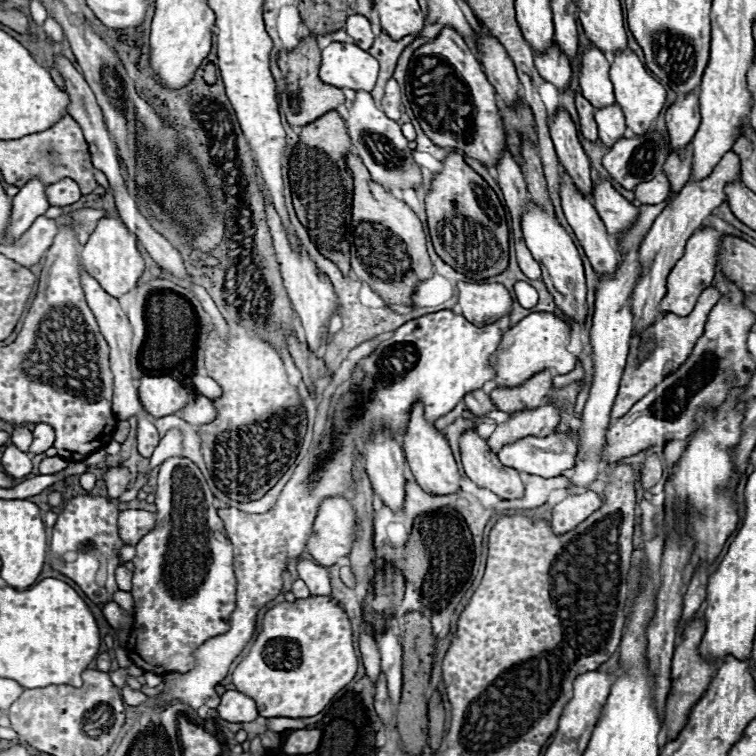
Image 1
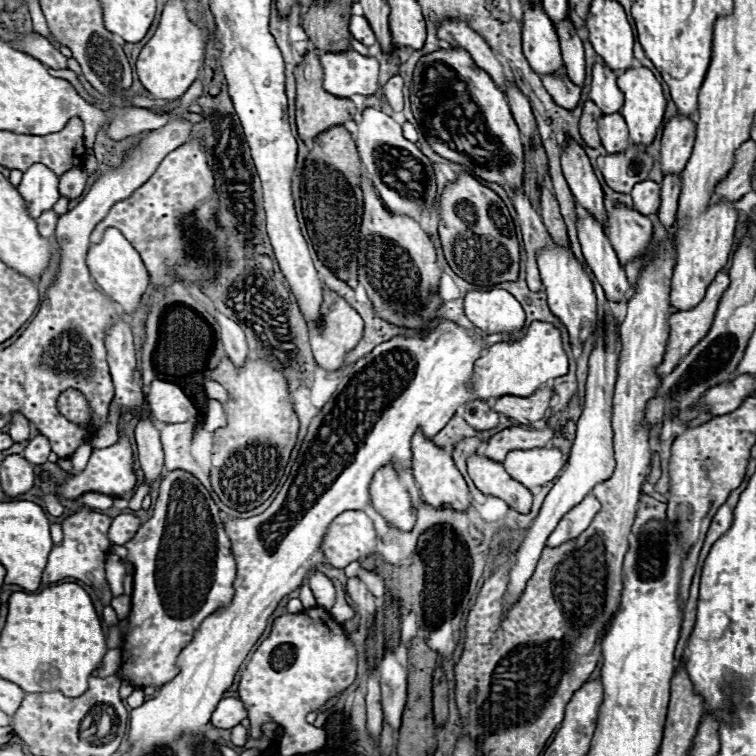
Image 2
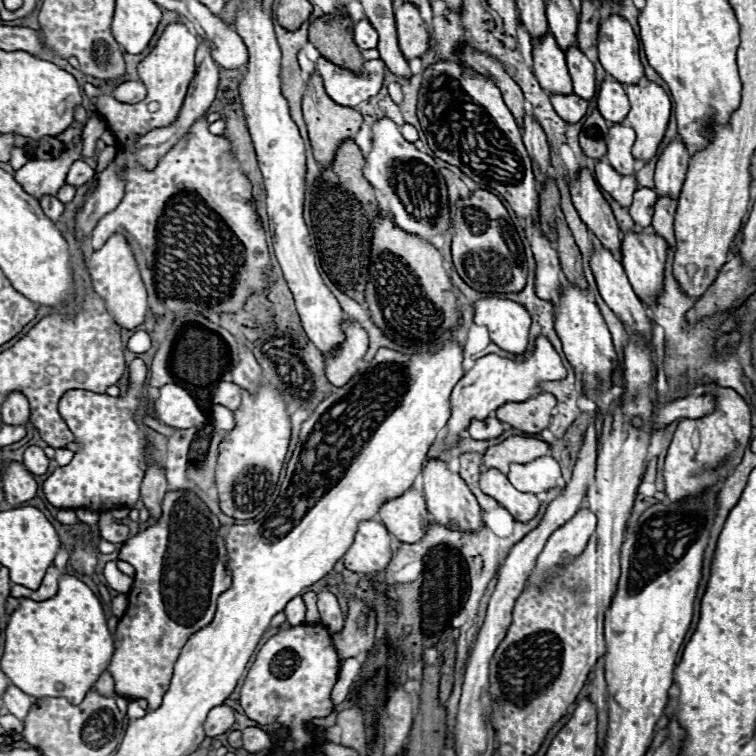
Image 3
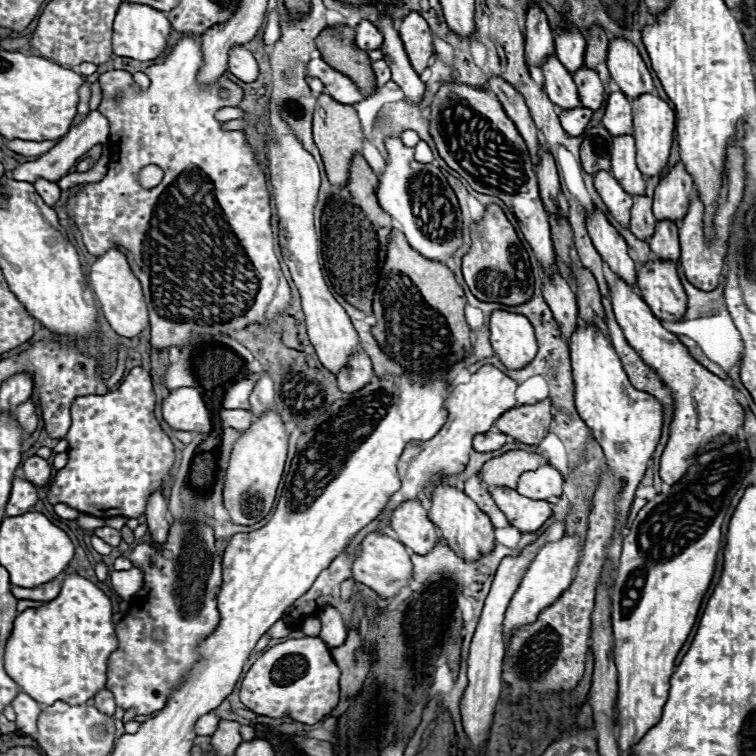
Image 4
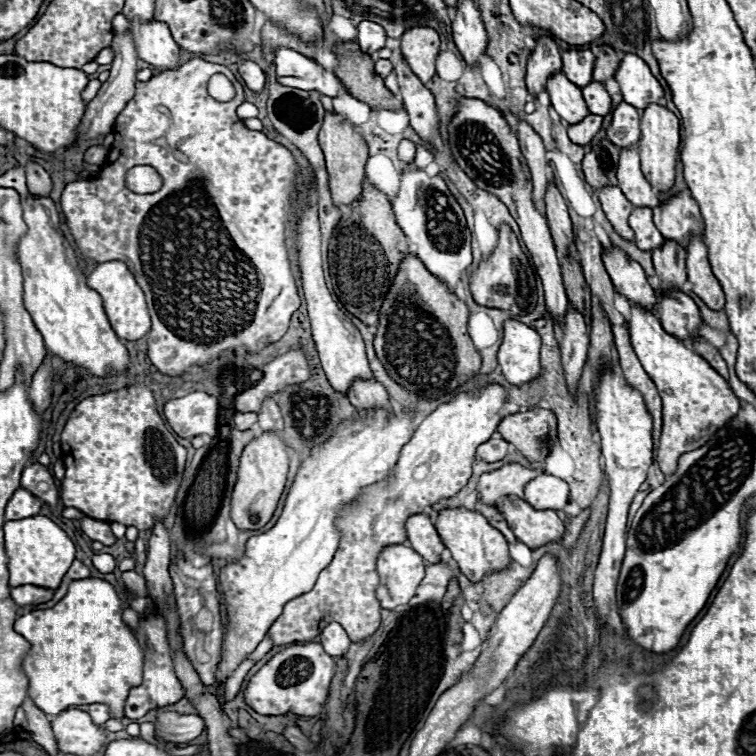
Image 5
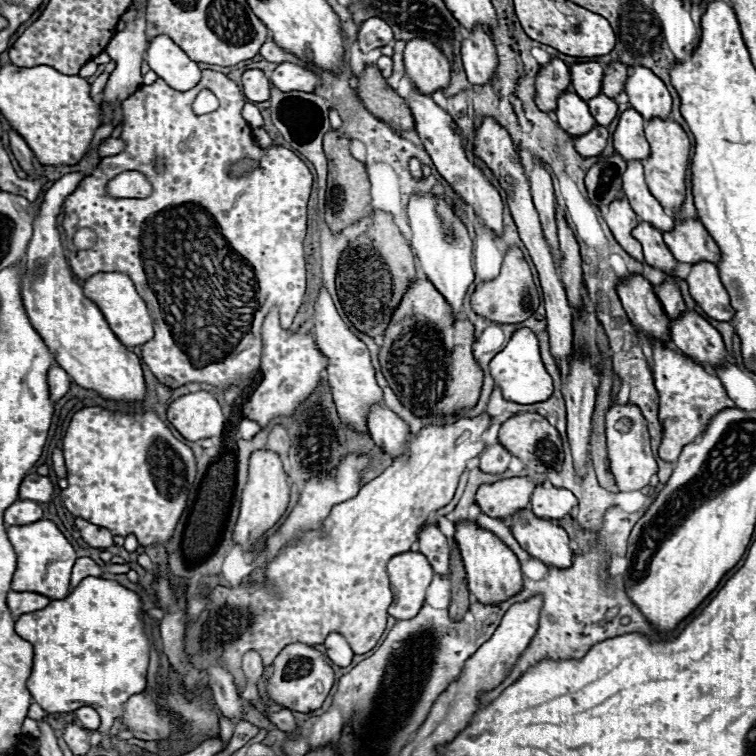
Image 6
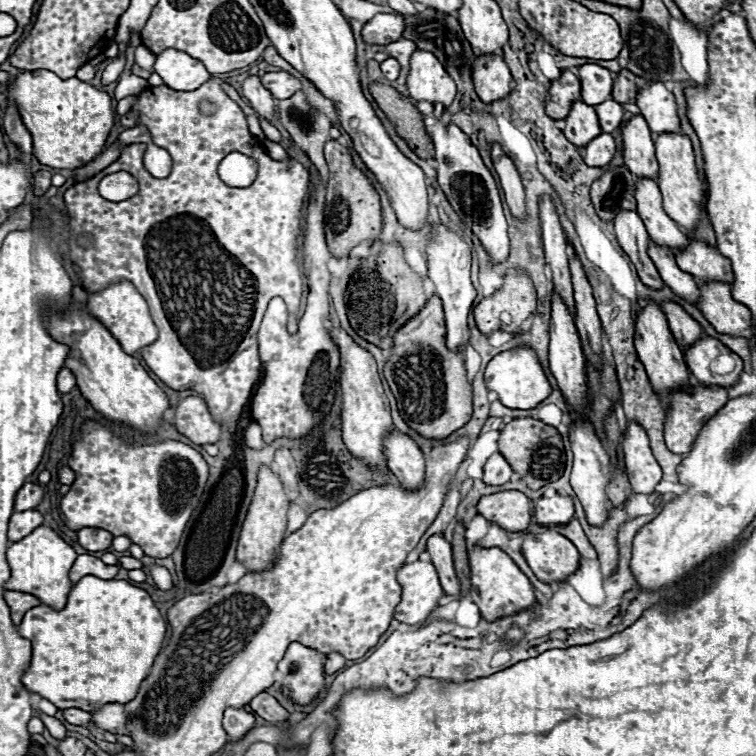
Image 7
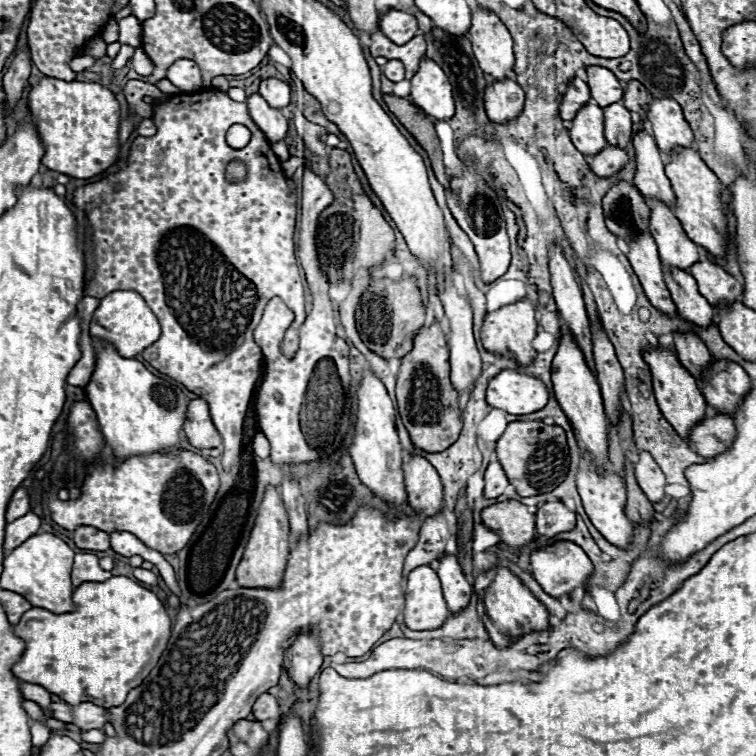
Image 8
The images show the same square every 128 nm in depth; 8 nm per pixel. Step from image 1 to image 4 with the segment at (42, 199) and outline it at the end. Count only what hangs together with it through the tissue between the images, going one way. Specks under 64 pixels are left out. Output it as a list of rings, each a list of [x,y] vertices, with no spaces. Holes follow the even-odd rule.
[[[92,110],[78,126],[72,126],[68,130],[68,134],[54,146],[50,148],[46,154],[42,154],[38,160],[34,162],[24,162],[24,164],[18,164],[14,170],[10,170],[10,176],[12,180],[22,180],[22,182],[34,182],[36,178],[50,178],[50,182],[58,182],[62,176],[66,176],[66,172],[76,164],[78,158],[82,158],[94,144],[106,144],[108,142],[108,136],[110,136],[110,126],[108,126],[108,120],[106,116],[102,116],[98,110]]]

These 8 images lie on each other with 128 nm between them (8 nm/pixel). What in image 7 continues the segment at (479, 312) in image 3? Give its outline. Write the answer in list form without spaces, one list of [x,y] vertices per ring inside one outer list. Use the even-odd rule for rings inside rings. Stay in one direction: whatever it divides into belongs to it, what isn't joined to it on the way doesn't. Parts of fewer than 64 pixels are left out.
[[[522,346],[494,356],[490,360],[490,364],[486,366],[484,380],[486,380],[486,388],[490,392],[494,392],[496,398],[506,408],[512,408],[512,410],[532,410],[552,394],[552,386],[548,384],[544,370],[540,368],[540,364],[536,360],[536,354]]]

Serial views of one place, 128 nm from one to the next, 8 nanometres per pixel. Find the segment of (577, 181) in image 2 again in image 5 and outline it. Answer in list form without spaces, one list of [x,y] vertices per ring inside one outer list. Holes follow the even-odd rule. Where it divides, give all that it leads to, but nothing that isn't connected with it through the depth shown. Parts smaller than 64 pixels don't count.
[[[612,248],[610,252],[604,252],[604,266],[612,278],[614,288],[626,296],[630,302],[638,304],[644,310],[654,312],[656,308],[656,292],[646,280],[646,274],[640,264],[630,260],[624,252],[618,248]]]

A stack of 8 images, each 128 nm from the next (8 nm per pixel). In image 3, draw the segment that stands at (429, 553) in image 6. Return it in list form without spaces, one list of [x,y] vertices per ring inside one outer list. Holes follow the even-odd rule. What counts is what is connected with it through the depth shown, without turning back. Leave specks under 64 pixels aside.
[[[414,488],[406,490],[400,498],[382,504],[380,520],[386,530],[404,544],[420,542],[430,526],[424,498]]]

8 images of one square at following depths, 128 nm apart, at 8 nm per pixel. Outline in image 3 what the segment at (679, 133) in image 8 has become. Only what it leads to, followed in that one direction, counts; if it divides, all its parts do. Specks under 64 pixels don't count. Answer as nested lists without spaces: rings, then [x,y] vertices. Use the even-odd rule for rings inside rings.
[[[610,16],[600,24],[598,58],[604,70],[620,84],[638,84],[644,80],[638,38],[622,16]]]

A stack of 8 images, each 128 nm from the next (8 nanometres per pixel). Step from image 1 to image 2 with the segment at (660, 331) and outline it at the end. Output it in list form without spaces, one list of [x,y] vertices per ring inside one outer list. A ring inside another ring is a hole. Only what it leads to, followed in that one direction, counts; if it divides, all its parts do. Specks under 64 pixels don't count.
[[[718,272],[712,284],[706,290],[706,296],[700,300],[698,306],[692,310],[680,310],[672,314],[670,318],[670,340],[668,340],[668,350],[664,356],[664,362],[656,368],[658,374],[670,374],[680,358],[690,352],[710,330],[712,318],[718,310],[718,304],[722,300],[722,294],[730,286],[730,276],[728,272]]]

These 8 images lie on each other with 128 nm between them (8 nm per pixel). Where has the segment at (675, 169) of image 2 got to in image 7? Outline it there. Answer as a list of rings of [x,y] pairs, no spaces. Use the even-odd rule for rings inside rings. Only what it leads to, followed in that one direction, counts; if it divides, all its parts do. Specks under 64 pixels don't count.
[[[692,240],[690,250],[676,254],[676,262],[684,272],[692,274],[696,282],[700,284],[708,284],[708,282],[732,284],[734,282],[730,260],[718,254],[718,250],[710,248],[704,242]]]

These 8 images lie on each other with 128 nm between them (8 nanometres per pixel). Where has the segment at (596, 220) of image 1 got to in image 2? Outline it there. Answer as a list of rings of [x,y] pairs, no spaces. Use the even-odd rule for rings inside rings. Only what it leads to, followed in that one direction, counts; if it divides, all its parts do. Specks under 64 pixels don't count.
[[[590,214],[582,218],[578,216],[578,238],[586,264],[604,288],[606,298],[610,302],[628,302],[626,292],[630,290],[630,284],[626,284],[628,280],[624,268],[620,266],[616,252],[604,234],[604,228],[598,226]]]

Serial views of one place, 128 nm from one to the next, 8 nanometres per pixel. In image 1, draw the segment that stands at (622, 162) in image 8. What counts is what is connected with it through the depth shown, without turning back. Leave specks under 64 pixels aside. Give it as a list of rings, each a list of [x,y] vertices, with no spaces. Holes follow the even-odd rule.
[[[556,44],[546,54],[536,56],[536,68],[538,68],[540,76],[546,82],[554,84],[560,92],[568,90],[570,80],[572,80],[572,68],[570,68],[568,58],[556,48]]]

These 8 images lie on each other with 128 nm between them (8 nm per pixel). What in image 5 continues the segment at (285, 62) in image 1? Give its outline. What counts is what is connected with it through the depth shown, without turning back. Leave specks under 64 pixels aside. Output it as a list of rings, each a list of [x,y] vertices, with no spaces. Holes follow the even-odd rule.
[[[326,114],[324,124],[318,134],[320,146],[326,156],[326,168],[330,174],[330,192],[332,192],[332,202],[340,206],[350,206],[360,194],[362,194],[362,182],[366,178],[364,166],[368,160],[368,148],[362,142],[362,136],[354,132],[352,124],[346,122],[338,114]]]

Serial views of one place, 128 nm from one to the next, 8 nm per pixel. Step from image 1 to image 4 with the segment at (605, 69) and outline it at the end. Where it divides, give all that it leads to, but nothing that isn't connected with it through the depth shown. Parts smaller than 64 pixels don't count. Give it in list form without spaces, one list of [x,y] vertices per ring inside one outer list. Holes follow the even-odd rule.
[[[622,92],[610,94],[602,124],[612,136],[630,136],[632,134],[632,106]]]

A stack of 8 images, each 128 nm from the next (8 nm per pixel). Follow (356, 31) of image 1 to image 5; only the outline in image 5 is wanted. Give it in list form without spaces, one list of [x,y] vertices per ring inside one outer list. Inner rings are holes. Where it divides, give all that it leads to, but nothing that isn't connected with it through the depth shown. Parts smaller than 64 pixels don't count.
[[[362,20],[358,24],[358,44],[360,44],[360,50],[366,54],[372,54],[372,52],[384,48],[384,44],[386,44],[384,28],[378,26],[376,22]]]

